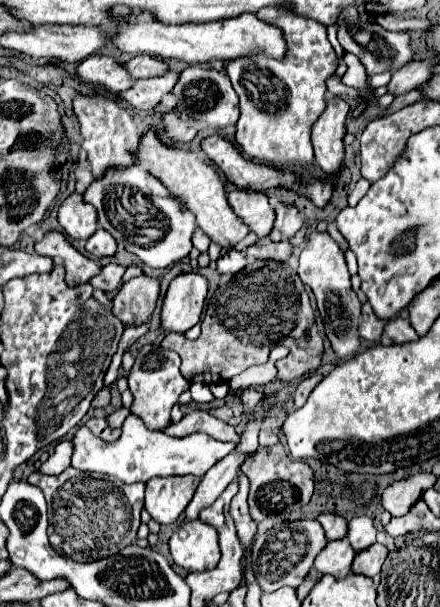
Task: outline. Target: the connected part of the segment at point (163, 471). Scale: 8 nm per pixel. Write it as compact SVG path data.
M130 414L122 424L122 436L116 442L104 442L94 436L86 426L78 428L72 438L74 456L72 466L84 472L100 472L114 476L126 484L148 482L154 476L176 476L176 474L192 474L202 478L218 460L236 450L234 442L220 442L208 434L192 434L184 438L172 438L164 432L154 432L144 428L144 422Z

